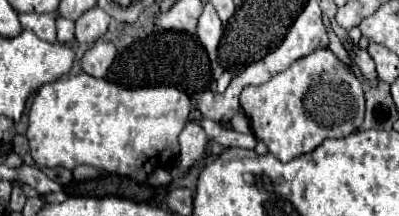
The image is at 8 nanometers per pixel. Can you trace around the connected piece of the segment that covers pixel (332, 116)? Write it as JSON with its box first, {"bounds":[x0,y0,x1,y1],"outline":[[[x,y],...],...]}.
{"bounds":[240,47,364,161],"outline":[[[328,47],[326,49],[316,49],[314,53],[294,61],[286,71],[274,75],[270,81],[262,85],[248,85],[240,93],[240,105],[244,115],[250,119],[252,133],[256,139],[262,139],[268,147],[268,151],[278,157],[280,161],[290,161],[302,153],[314,151],[324,139],[328,137],[346,137],[354,131],[364,121],[364,89],[356,73],[342,63]]]}

